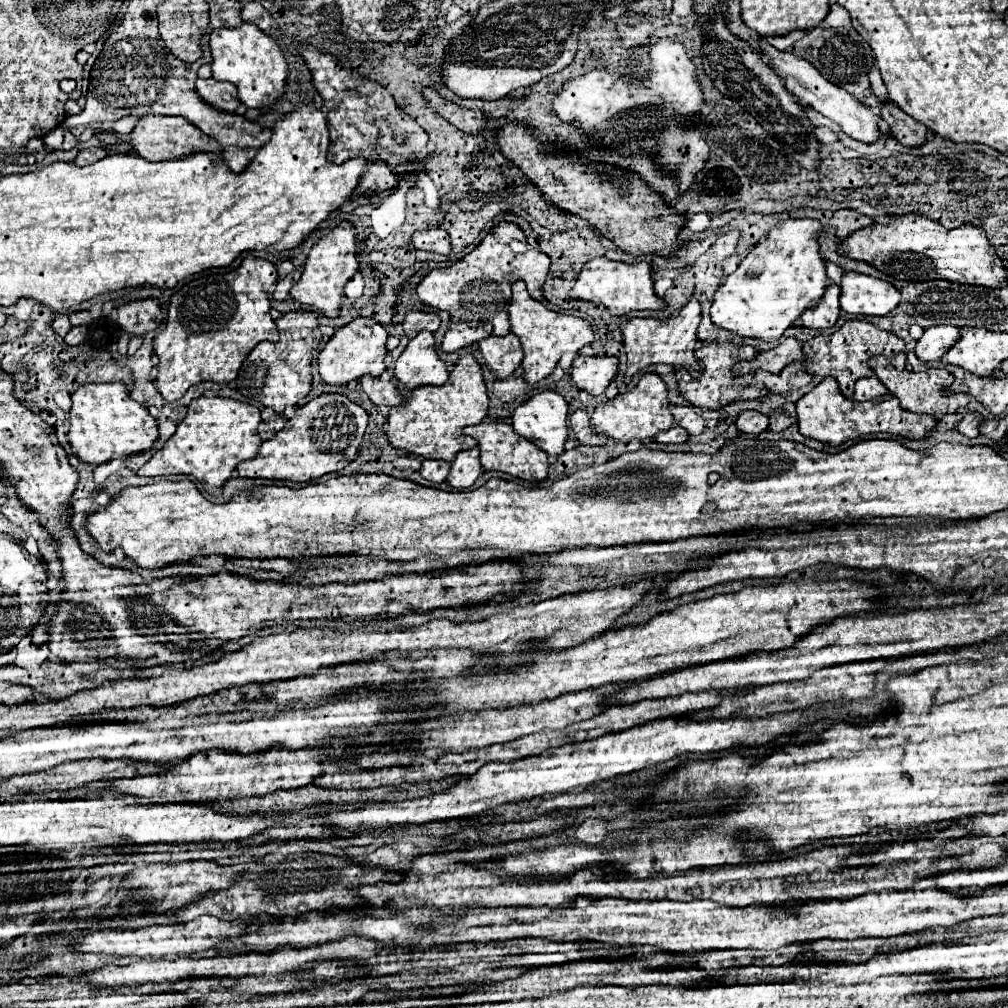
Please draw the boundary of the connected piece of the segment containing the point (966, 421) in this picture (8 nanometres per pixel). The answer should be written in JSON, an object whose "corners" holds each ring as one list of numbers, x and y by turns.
{"corners":[[968,412,956,426,956,430,968,438,976,438,980,432,978,432,978,424,980,424,982,416,978,412]]}

